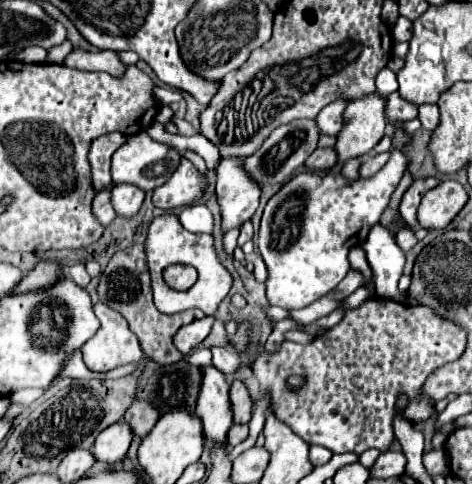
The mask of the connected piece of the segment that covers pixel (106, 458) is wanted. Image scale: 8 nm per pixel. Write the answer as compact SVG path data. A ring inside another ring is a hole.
M118 421L110 427L106 427L98 437L96 437L96 443L92 447L92 453L96 455L98 461L106 463L106 465L114 465L116 461L120 461L130 443L132 443L132 427L126 423L126 421Z

